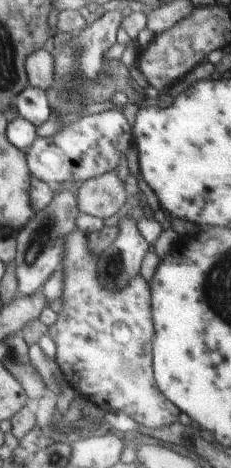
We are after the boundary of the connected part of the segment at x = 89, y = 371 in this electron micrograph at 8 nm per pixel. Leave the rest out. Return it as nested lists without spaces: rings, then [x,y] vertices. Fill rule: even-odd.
[[[73,229],[64,236],[64,255],[59,270],[63,273],[62,311],[50,329],[49,336],[56,344],[56,360],[66,382],[82,397],[97,404],[106,412],[121,410],[139,425],[160,429],[179,421],[181,411],[159,390],[151,368],[154,322],[150,304],[150,284],[143,276],[135,275],[120,289],[105,289],[98,279],[100,261],[88,245],[88,236],[81,229]]]

